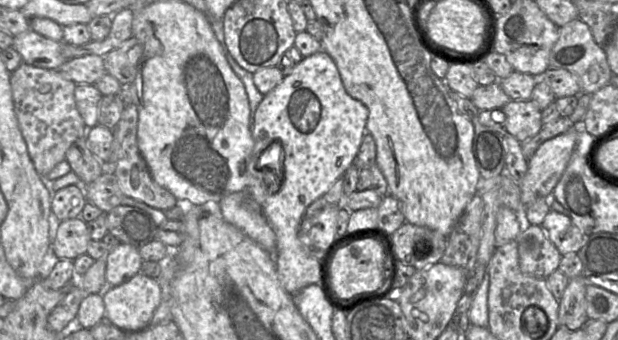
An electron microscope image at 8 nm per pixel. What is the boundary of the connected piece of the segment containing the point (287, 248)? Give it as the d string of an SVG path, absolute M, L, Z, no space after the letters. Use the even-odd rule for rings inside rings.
M322 49L303 58L276 88L264 96L257 107L252 124L254 147L246 160L244 171L246 183L244 192L247 192L249 197L260 206L264 217L276 234L274 259L277 275L284 290L292 297L303 288L311 284L318 284L320 279L319 260L306 254L298 239L298 229L305 210L311 203L324 195L334 182L354 164L366 133L368 116L367 107L346 92L335 62ZM275 141L281 144L283 150L283 181L281 184L281 181L272 175L272 186L268 186L266 195L254 165L261 153Z

